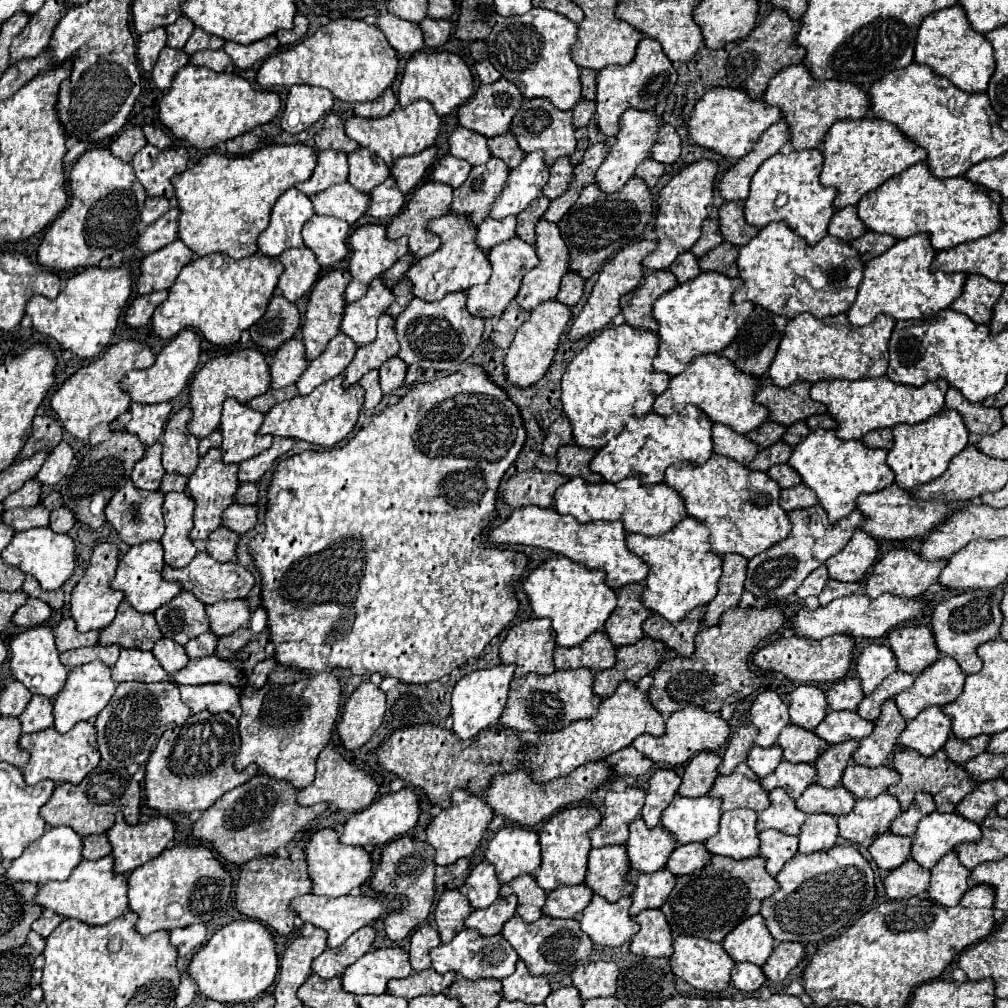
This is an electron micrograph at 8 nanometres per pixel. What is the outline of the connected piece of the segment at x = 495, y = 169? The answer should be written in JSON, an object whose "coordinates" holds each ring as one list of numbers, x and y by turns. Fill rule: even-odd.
{"coordinates":[[490,158,488,164,474,166,468,180,454,190,450,212,456,216,468,216,468,220,478,226,480,220,488,216,490,204,506,184,508,172,510,168,498,158]]}

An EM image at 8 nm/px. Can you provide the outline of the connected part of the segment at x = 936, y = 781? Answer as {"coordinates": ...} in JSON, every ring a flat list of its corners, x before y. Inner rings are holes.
{"coordinates":[[900,748,900,750,894,750,892,760,894,760,894,770,900,774,900,782,888,786,888,794,898,798,902,810,910,808,916,792,928,792,928,794,932,794,938,812,954,812,954,806,976,788,976,784,968,776,968,772,960,764,952,762,944,750,940,750,932,756,920,756,918,752]]}

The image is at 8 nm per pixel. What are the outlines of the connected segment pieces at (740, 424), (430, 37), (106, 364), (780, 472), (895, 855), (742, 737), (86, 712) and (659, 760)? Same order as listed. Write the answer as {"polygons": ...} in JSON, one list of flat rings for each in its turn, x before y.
{"polygons":[[[718,354,696,356,696,360,692,360,692,364,682,374,670,380,668,390,656,398,656,412,666,414,666,406,676,408,676,404,692,404,700,408,710,420,714,420,714,424,726,424,734,432,746,434,768,420,768,410,756,404,752,394,760,384,762,382,758,378,740,372,734,364,730,364,730,360]],[[424,18,418,22,422,34,424,34,424,44,428,48,440,48,452,34,452,22,450,20,434,20,434,18]],[[122,340,114,346,110,346,100,358,92,360,88,366,80,368,74,376,70,376,62,388,54,394,50,408,58,414,62,426,74,436,74,438,88,438,92,428,100,424,110,424,116,420,122,412,130,408,130,398,120,390,120,380,130,370,142,370,150,368,154,364,152,350,134,340]],[[776,464,766,470,766,474,780,486,780,488,792,488,800,484,800,476,796,470,792,470,788,464]],[[884,832,884,834,876,836,876,840,870,844,868,852,874,858,878,868,894,870,910,858,910,848,912,848,910,838,902,838,902,836]],[[740,726,730,742,726,744,724,752,722,752,722,762,718,766,718,774,728,774,732,772,740,762,746,760,748,750,752,748,752,740,756,738,756,728,754,726]],[[90,662,84,666,72,668,68,674,64,690,52,702,52,706,54,706,54,728,60,730,60,734,64,734,74,724,78,724,80,720,86,720,86,722,94,720,96,714,110,702,110,698,114,696,114,690,116,690,116,682,112,682,110,668,104,666,102,662]],[[688,706,680,712,672,712,672,716,666,720,664,736,656,738,650,734,642,734,632,742,632,746,638,752,642,752,646,758,650,758,654,764,674,768,674,766,682,766,684,762,688,762,698,752,720,750,726,744,728,734,730,734,730,726,718,714,710,714,710,712,704,712,702,708]]]}

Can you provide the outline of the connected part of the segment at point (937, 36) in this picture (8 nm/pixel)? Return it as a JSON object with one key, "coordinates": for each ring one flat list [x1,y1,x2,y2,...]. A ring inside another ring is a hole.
{"coordinates":[[960,6,944,8,922,20,916,36,914,62,930,66,936,74,948,78,952,84,958,84,958,88,962,88,964,92,984,92,996,66,992,48,982,34,970,28]]}

